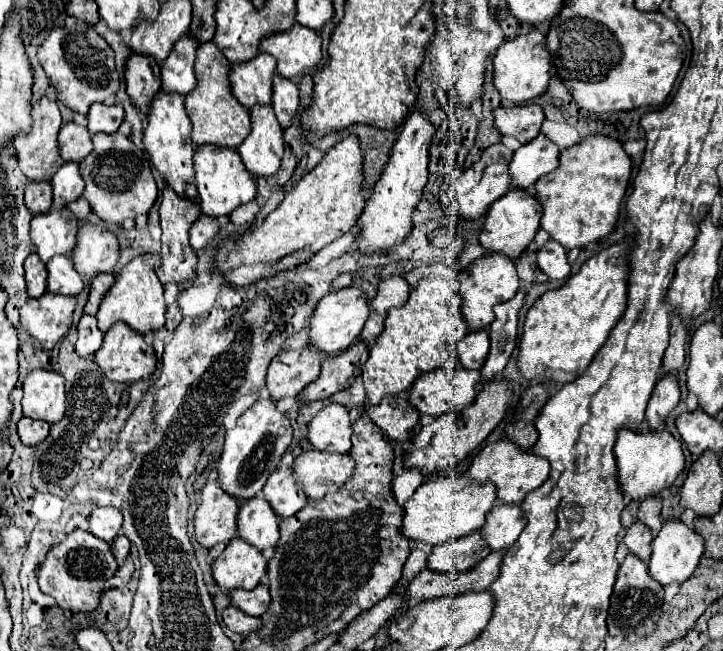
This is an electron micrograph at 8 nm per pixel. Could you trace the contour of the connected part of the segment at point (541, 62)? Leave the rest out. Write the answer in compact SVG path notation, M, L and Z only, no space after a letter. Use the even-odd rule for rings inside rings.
M535 28L529 34L517 36L515 40L509 40L499 46L493 58L493 82L499 94L509 102L515 104L531 102L533 98L541 96L547 90L549 68L551 68L551 54L547 54L545 36Z

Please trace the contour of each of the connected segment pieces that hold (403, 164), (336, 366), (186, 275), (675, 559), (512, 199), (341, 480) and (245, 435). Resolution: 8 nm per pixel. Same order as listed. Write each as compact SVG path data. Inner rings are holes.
M411 110L405 122L399 126L399 138L393 146L389 162L381 174L381 180L373 188L373 196L367 200L365 210L359 218L359 232L363 234L363 242L359 244L361 252L377 252L387 250L399 244L411 230L411 210L419 204L421 192L427 184L427 166L429 166L429 146L433 134L437 132L435 124L429 120L425 112Z
M367 344L351 346L351 350L343 350L343 354L335 358L327 358L321 364L321 376L311 382L299 394L301 402L317 402L323 398L331 398L339 390L347 390L357 376L361 376L361 366L367 360Z
M165 188L159 212L161 212L161 228L163 228L161 268L157 270L159 272L159 280L163 284L193 282L197 278L197 254L189 246L189 228L201 216L201 208L199 208L197 202L193 202L189 198L179 198L171 188Z
M665 520L661 532L657 534L657 538L653 540L653 554L649 560L649 574L661 582L663 586L671 584L673 580L677 582L685 582L697 568L701 556L705 550L705 542L703 538L687 524L683 524L681 520Z
M513 188L503 198L495 200L493 206L487 212L487 218L483 222L483 230L479 234L479 242L489 252L501 252L507 256L519 256L535 238L535 232L539 230L539 222L543 216L543 208L539 206L535 194L529 194L527 190Z
M321 450L303 452L293 460L293 472L297 482L309 498L325 498L327 492L335 492L351 480L355 460L351 454L331 454Z
M259 398L247 412L243 412L235 428L227 430L221 460L217 462L217 478L223 490L237 500L249 500L259 496L269 474L279 466L293 438L289 418L277 410L277 402L271 398Z

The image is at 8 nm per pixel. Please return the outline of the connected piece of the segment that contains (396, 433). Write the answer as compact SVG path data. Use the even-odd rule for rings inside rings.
M407 394L385 396L381 404L367 408L369 418L391 438L391 440L409 440L411 430L419 424L419 412L409 402Z

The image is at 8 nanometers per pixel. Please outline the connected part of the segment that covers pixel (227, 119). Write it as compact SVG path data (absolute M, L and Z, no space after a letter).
M205 42L197 50L197 60L195 60L195 74L197 74L197 86L191 94L185 96L185 110L193 122L193 144L203 146L203 144L213 144L213 146L223 146L223 148L237 148L243 138L251 132L251 114L247 108L243 108L233 92L231 92L231 80L229 80L231 64L229 60L217 50L213 42Z

